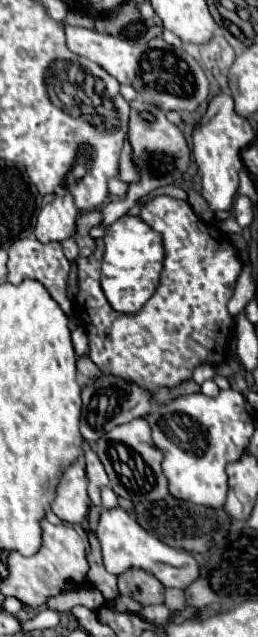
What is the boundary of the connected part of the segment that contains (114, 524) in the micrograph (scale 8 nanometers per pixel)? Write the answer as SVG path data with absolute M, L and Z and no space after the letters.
M122 508L102 510L96 532L98 532L98 540L102 544L104 566L114 576L124 574L130 568L142 568L142 570L150 572L152 576L156 576L166 588L182 588L182 590L186 590L198 576L200 566L188 552L162 544L152 534L148 534L144 528L140 528L140 524Z

